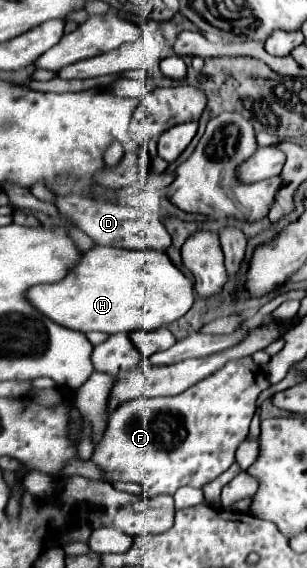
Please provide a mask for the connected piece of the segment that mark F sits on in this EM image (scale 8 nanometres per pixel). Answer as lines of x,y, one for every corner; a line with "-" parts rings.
240,357
238,361
228,361
222,369
212,373
208,379
198,381
184,393
172,397
126,401
110,413
108,427
92,453
92,461
104,471
104,479
108,483
140,483
146,491
146,497
154,497
160,493
174,495
174,491
182,485
202,487
234,463
234,453
238,445
246,439
250,421
256,413
256,399
266,387
270,387
270,383
266,381
266,375
260,371
254,359

